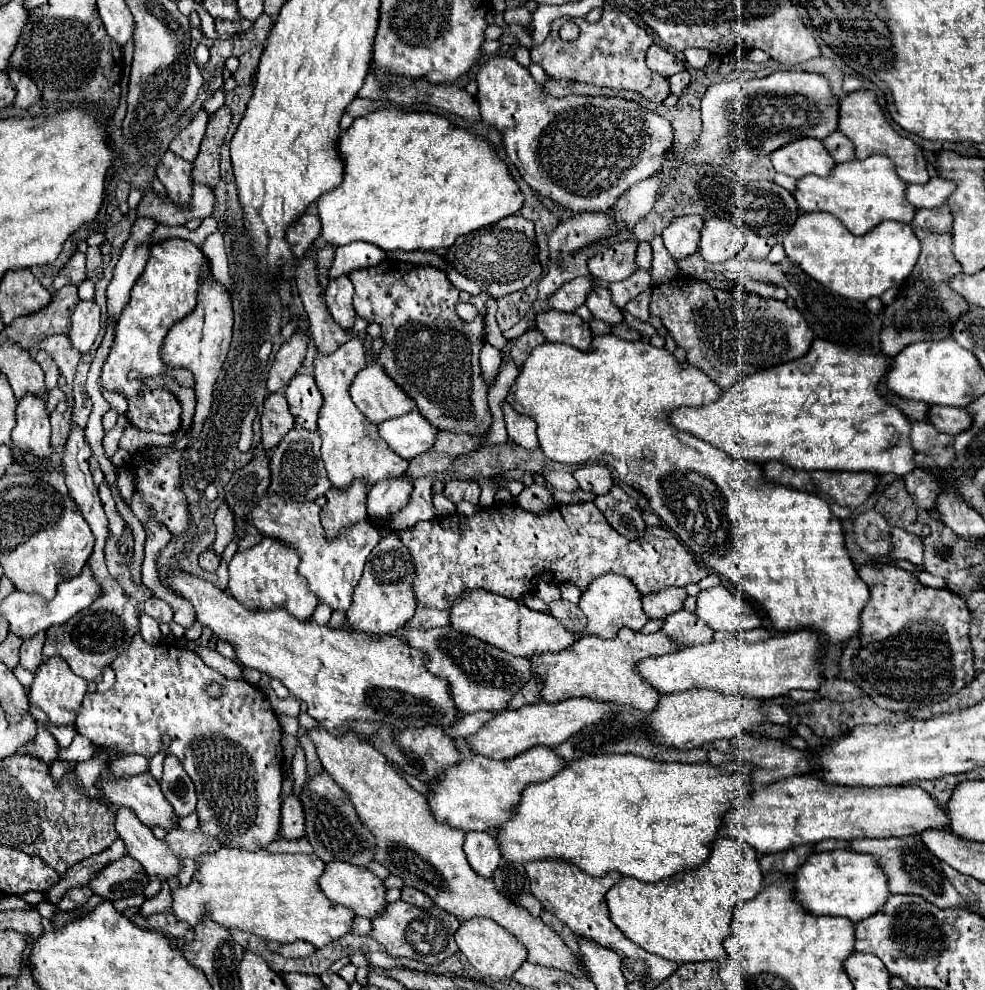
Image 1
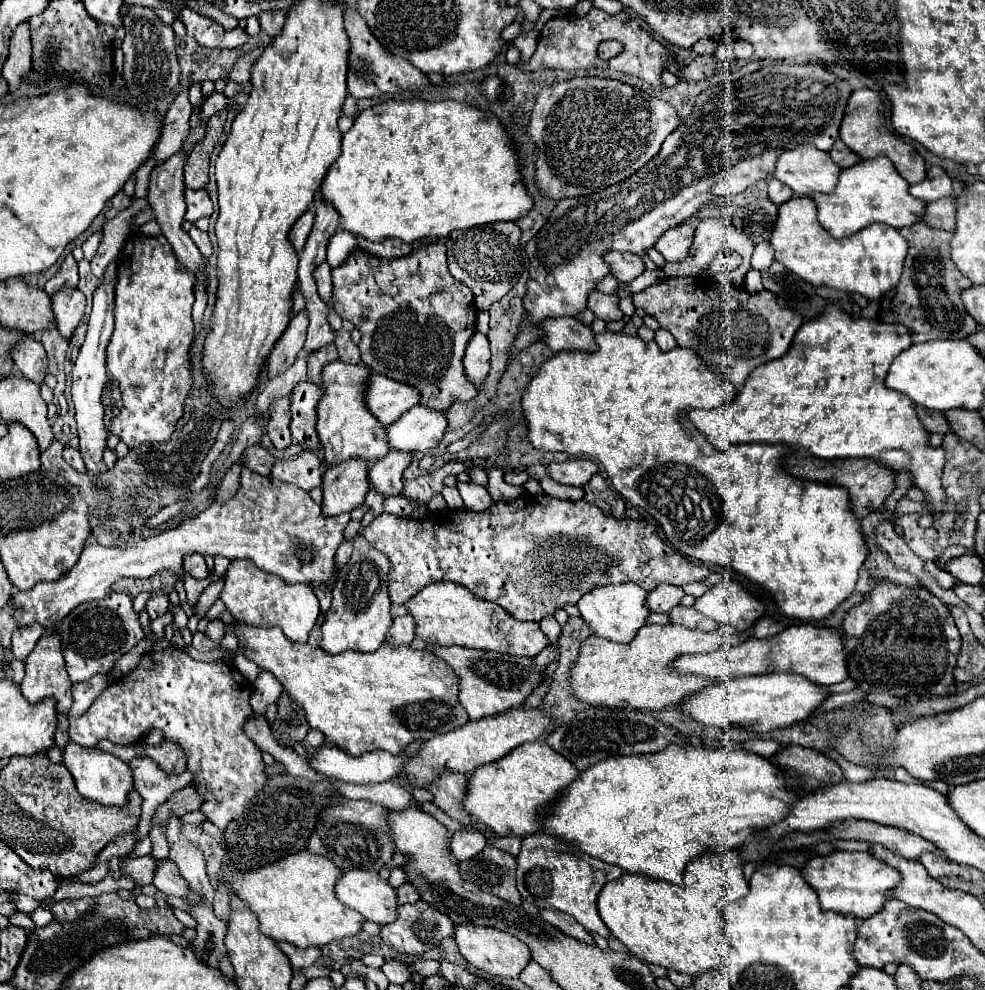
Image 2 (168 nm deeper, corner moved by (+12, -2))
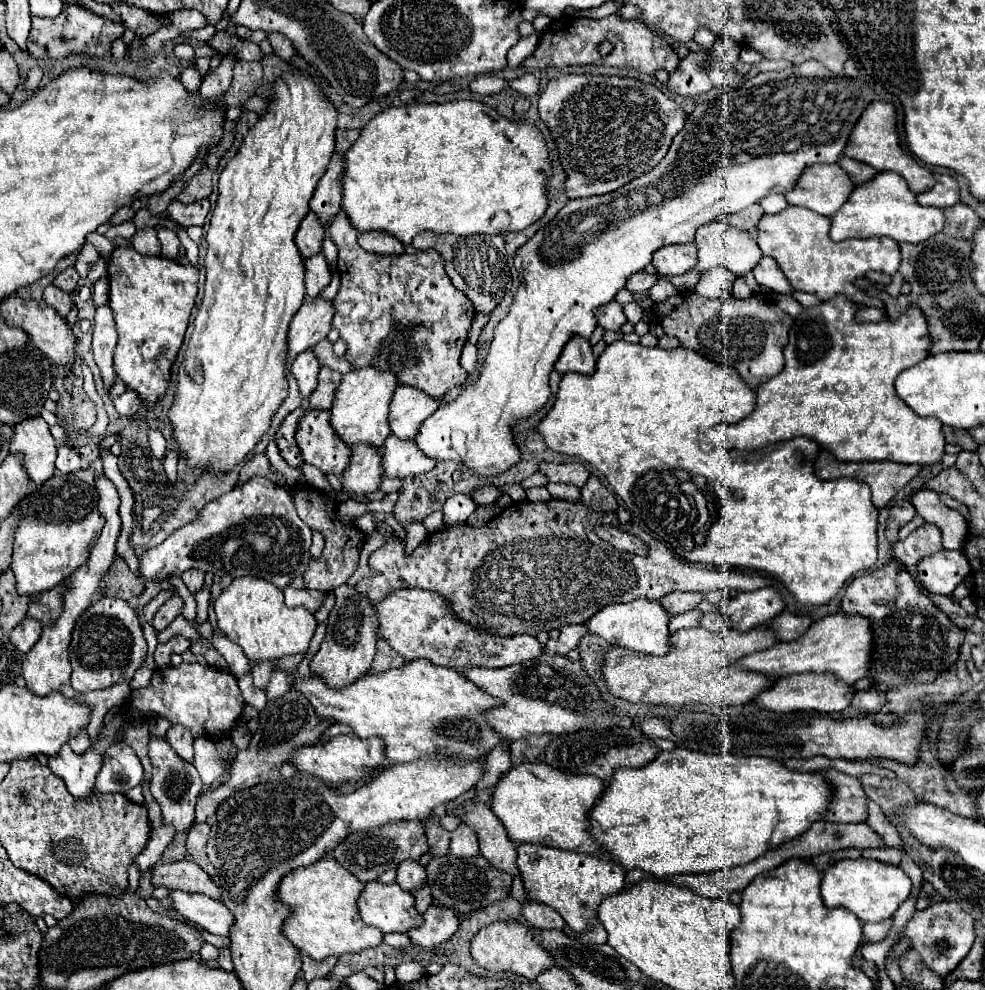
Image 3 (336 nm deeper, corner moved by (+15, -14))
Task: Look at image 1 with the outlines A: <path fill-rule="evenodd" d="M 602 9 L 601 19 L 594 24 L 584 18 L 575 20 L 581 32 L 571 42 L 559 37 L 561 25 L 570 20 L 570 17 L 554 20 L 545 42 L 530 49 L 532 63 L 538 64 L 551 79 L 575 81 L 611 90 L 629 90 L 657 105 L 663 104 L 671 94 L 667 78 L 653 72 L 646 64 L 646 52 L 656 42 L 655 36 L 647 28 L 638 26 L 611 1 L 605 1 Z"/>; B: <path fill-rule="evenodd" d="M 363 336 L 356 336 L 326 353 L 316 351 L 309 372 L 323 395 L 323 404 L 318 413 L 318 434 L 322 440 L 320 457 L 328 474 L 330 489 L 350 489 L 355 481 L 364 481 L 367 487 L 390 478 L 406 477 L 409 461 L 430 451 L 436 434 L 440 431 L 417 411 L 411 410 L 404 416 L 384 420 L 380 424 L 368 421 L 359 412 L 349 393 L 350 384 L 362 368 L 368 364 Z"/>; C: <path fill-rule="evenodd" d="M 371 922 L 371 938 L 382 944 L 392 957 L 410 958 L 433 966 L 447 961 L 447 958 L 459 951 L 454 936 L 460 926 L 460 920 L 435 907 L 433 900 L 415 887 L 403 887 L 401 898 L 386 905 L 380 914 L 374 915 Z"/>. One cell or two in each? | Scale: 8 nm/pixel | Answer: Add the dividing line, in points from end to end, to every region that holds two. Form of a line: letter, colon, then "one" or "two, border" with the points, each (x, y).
A: one
B: two, border (376, 424), (376, 432), (383, 441), (399, 456), (408, 461)
C: two, border (400, 899), (419, 907), (434, 908)

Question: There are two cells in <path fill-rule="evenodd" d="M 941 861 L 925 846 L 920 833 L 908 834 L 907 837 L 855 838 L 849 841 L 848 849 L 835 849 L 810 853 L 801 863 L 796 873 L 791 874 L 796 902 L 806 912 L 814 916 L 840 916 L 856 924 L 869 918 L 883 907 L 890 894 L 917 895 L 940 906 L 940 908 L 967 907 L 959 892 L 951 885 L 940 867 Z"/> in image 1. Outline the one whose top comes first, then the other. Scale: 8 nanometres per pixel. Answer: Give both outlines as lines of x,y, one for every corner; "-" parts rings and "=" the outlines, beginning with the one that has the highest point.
920,833
908,834
907,837
889,837
889,838
855,838
849,841
849,851
858,854
869,854
876,859
876,865
879,866
880,871
883,871
885,877
887,877
888,890
890,894
903,894
903,895
917,895
940,906
940,908
951,907
967,907
967,904
963,900
959,892
955,890
955,887
951,885
951,882
945,877
945,873
942,872
940,867
941,861
935,857
933,852
925,846
921,839
=
835,849
810,853
796,873
791,874
796,902
814,916
840,916
856,924
883,907
890,896
887,877
869,854

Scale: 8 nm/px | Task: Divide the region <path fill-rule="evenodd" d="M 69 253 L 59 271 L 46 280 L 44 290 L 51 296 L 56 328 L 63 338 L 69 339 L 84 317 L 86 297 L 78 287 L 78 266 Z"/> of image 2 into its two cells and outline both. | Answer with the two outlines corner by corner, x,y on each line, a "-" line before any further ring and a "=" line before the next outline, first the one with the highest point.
69,253
67,258
64,258
65,260
63,260
59,271
46,280
44,290
49,296
53,297
55,291
61,287
76,288
78,285
78,262
75,261
73,257
74,256
=
61,287
51,300
56,328
63,338
69,339
84,317
86,297
78,287

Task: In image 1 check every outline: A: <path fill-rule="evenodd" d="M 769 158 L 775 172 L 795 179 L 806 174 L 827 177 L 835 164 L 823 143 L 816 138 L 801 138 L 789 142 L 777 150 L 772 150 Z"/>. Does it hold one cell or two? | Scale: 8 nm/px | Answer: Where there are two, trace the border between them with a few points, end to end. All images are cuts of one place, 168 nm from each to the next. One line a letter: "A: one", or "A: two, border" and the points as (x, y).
A: one

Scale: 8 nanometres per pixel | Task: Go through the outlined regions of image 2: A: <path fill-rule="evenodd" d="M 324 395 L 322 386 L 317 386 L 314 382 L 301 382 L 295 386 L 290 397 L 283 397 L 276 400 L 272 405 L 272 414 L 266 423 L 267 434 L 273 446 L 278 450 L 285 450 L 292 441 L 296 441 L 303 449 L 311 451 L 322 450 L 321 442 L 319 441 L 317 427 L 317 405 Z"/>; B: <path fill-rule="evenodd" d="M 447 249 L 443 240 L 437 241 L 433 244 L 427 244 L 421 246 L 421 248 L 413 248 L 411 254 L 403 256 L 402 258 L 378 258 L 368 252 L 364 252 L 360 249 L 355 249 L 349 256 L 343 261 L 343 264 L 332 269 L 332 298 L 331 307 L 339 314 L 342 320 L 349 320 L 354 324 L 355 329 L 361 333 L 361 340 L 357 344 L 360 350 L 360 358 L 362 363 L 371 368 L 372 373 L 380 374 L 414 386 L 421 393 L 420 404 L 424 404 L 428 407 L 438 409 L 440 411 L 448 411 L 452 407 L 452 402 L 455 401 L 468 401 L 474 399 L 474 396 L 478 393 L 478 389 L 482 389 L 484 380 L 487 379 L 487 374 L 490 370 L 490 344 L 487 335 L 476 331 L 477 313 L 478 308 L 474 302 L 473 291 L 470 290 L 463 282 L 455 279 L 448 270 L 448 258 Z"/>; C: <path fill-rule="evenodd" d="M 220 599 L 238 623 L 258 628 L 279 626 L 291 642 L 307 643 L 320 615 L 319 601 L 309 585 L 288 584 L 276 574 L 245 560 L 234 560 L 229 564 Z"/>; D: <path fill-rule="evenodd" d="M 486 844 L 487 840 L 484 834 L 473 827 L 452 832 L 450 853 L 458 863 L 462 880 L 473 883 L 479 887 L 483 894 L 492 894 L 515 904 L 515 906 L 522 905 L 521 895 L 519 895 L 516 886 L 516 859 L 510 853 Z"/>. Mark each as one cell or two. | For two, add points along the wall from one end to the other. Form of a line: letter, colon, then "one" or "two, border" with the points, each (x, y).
A: two, border (290, 396), (289, 408), (291, 419), (289, 431), (293, 439)
B: two, border (475, 330), (466, 343), (462, 364), (467, 378), (478, 388)
C: one
D: two, border (485, 844), (470, 859), (457, 862)

